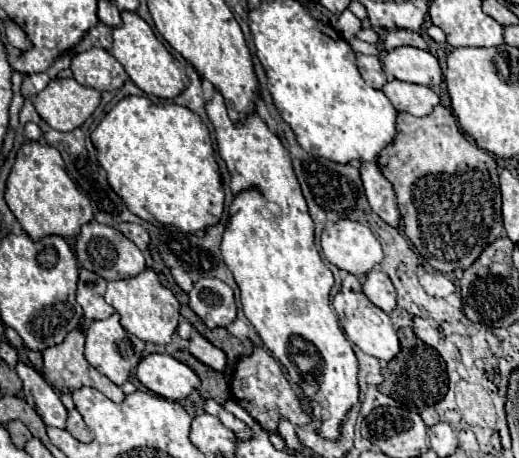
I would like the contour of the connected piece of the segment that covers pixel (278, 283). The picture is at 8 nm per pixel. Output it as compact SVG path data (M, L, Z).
M216 91L216 95L214 95L214 99L212 99L212 103L206 105L206 111L208 111L208 117L210 117L210 121L212 121L212 125L214 125L214 131L216 131L218 153L220 153L220 157L224 159L224 163L226 163L226 167L228 167L228 171L230 171L230 177L232 177L232 191L238 193L238 195L234 197L234 203L230 205L230 221L228 221L228 227L226 227L226 231L224 231L220 249L222 249L222 255L224 255L224 259L226 259L226 265L230 267L230 271L232 271L236 283L238 283L240 299L242 299L242 311L244 311L244 315L248 317L248 321L254 325L258 337L260 337L262 343L268 347L268 351L284 365L284 369L286 369L286 373L288 373L288 381L302 391L304 401L308 401L310 415L312 415L316 421L322 423L316 433L318 433L322 439L338 441L340 435L342 435L342 429L340 429L342 423L348 419L350 409L358 403L358 393L360 393L360 387L358 387L358 359L356 359L356 355L354 355L354 349L352 349L350 341L344 337L344 333L342 333L342 329L340 329L340 323L338 323L336 313L334 313L332 307L330 307L330 299L328 299L328 297L330 297L330 289L332 289L332 285L334 285L334 275L332 275L332 271L324 265L324 261L322 261L322 257L320 257L320 253L318 253L318 249L316 249L316 245L314 245L314 223L312 223L312 219L310 219L310 213L308 213L304 195L302 195L302 191L300 191L300 183L296 181L290 155L288 155L288 151L282 147L280 139L278 139L274 133L270 133L270 129L266 127L266 123L264 123L256 113L252 113L252 115L246 119L244 125L234 127L232 121L230 121L230 117L228 117L224 99L222 99L222 95L220 95L218 91Z

